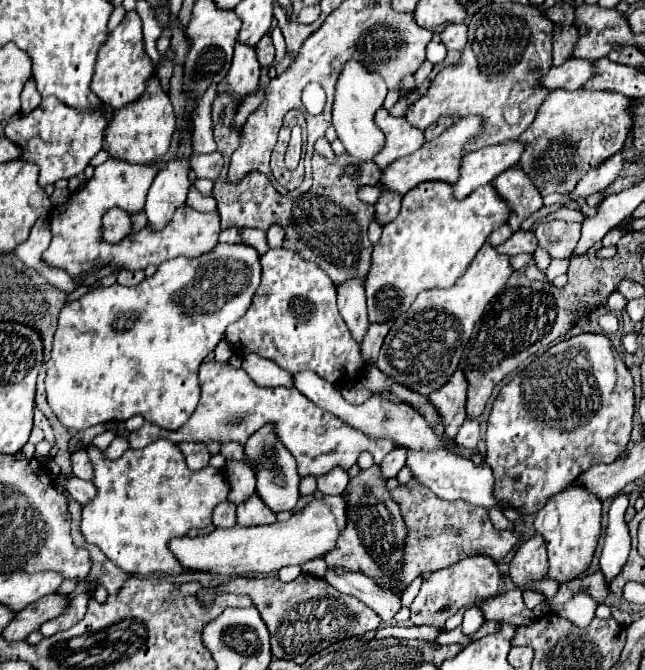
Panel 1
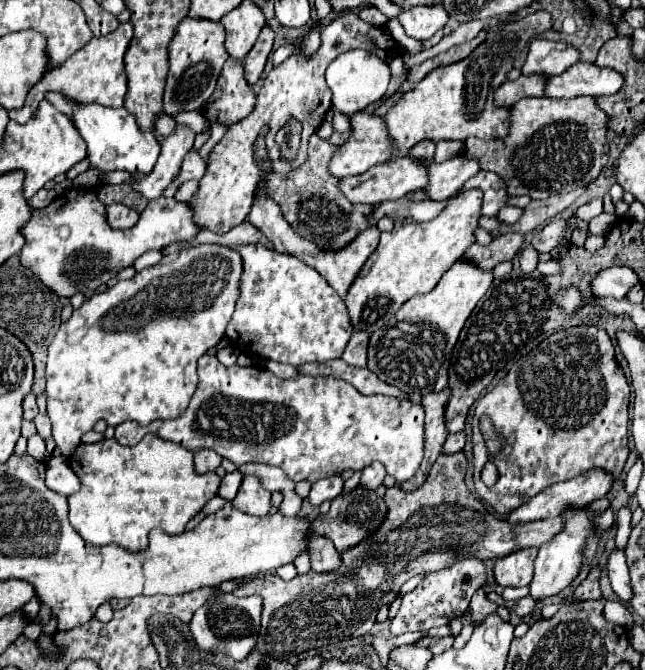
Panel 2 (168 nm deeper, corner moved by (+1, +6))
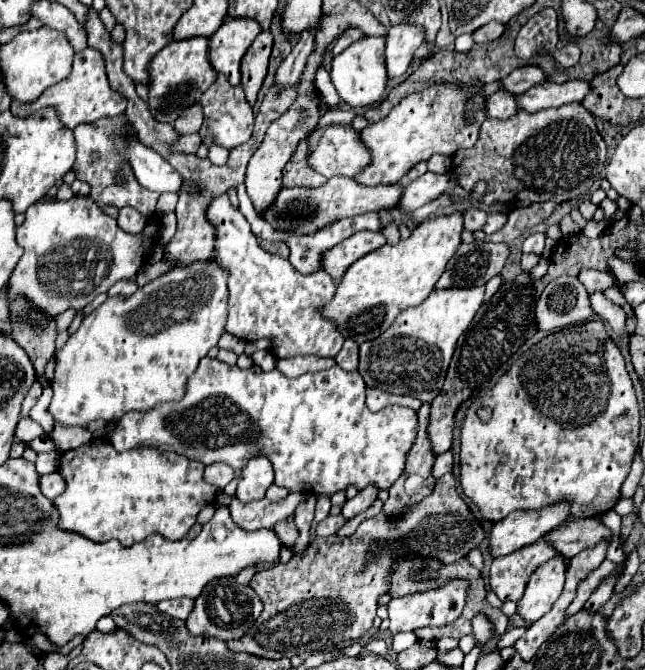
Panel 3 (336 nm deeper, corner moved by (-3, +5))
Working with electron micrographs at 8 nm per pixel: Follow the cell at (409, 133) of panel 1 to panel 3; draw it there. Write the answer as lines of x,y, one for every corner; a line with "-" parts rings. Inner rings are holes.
327,126
321,142
317,144
317,148
309,156
311,168
315,168
325,178
331,178
337,174
355,176
361,170
365,170
365,166
369,166
369,162
371,162
369,148
365,146
365,142
361,142
361,132
351,126

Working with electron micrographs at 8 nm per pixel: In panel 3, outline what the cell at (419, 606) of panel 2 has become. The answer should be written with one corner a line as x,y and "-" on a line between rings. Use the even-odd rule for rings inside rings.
449,580
447,584
433,588
433,590
425,590
425,592
415,592
403,598
393,598
389,602
389,620
391,620
391,634
399,634
399,632
407,632
407,630
417,630
423,626
445,626
449,622
453,622
457,616
461,616
463,608
465,608
465,598
469,594
469,582
459,580

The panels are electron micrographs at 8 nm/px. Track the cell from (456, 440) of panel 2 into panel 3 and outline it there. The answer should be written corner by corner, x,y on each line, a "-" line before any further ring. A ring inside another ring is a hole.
447,450
445,454
439,454
433,466
433,476
443,476
445,472
453,470
453,450

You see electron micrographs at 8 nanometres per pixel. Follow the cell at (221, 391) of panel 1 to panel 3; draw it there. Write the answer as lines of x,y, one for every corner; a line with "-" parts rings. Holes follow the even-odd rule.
205,356
199,362
197,372
189,378
187,392
181,402
159,404
147,414
125,414
117,422
111,444
117,452
125,452
135,446
173,450
191,460
199,460
205,466
225,462
237,474
249,458
265,454
275,468
277,486
303,494
335,494
337,490
345,490
349,484
355,484
359,490
367,484
375,484
381,490
391,488
391,484
401,476
401,470
405,470
405,454
409,454
413,438
417,438
417,412
397,404
371,412
365,406
365,382
357,372
351,374
333,366
323,372
287,378
279,370
265,372
259,366
241,370
239,366
229,366
217,358

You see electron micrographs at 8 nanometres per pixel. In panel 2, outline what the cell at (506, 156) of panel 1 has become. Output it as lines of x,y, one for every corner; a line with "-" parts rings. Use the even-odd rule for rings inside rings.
453,157
445,163
431,163
427,167
429,183
423,189
425,197
429,201
443,201
449,199
467,179
471,179
479,171
475,161
469,161
467,157

